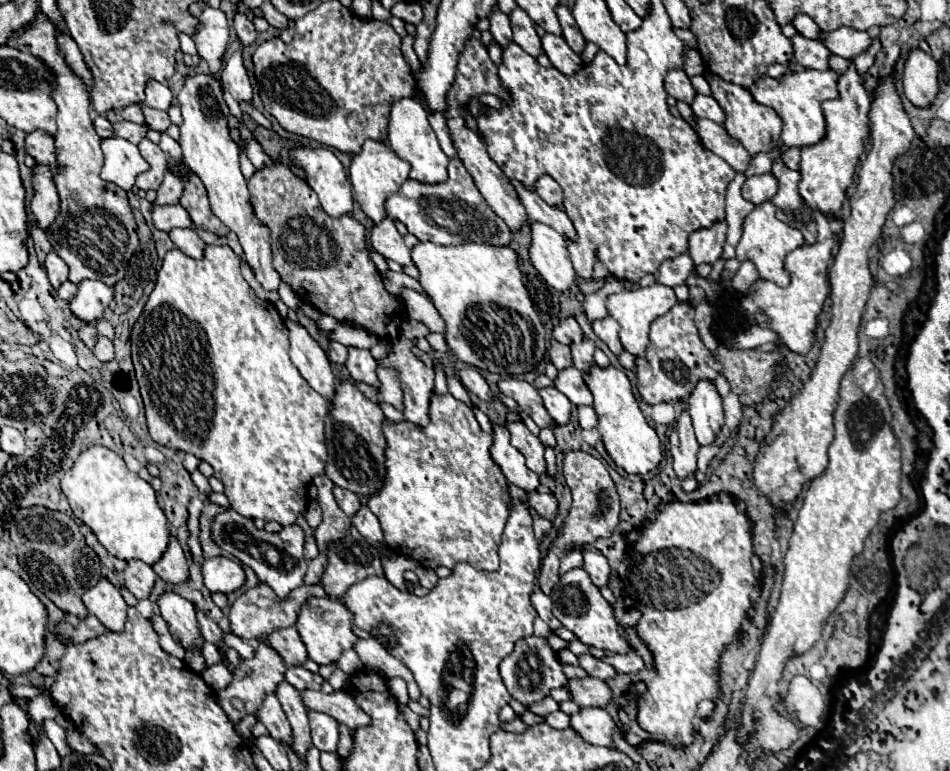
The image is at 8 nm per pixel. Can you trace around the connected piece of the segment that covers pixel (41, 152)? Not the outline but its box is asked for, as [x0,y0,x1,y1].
[26,132,62,174]

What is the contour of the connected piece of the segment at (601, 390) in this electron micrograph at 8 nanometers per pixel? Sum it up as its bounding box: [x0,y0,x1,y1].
[586,366,662,474]

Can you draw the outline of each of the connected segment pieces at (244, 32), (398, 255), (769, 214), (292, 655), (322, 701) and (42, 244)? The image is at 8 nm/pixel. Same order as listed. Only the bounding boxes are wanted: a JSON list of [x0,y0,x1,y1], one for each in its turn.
[[234,12,256,46],[370,218,414,266],[736,202,804,286],[266,626,308,666],[304,690,372,730],[30,224,52,268]]

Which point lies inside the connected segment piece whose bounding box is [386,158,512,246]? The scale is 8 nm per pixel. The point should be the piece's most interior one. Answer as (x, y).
(455, 212)

